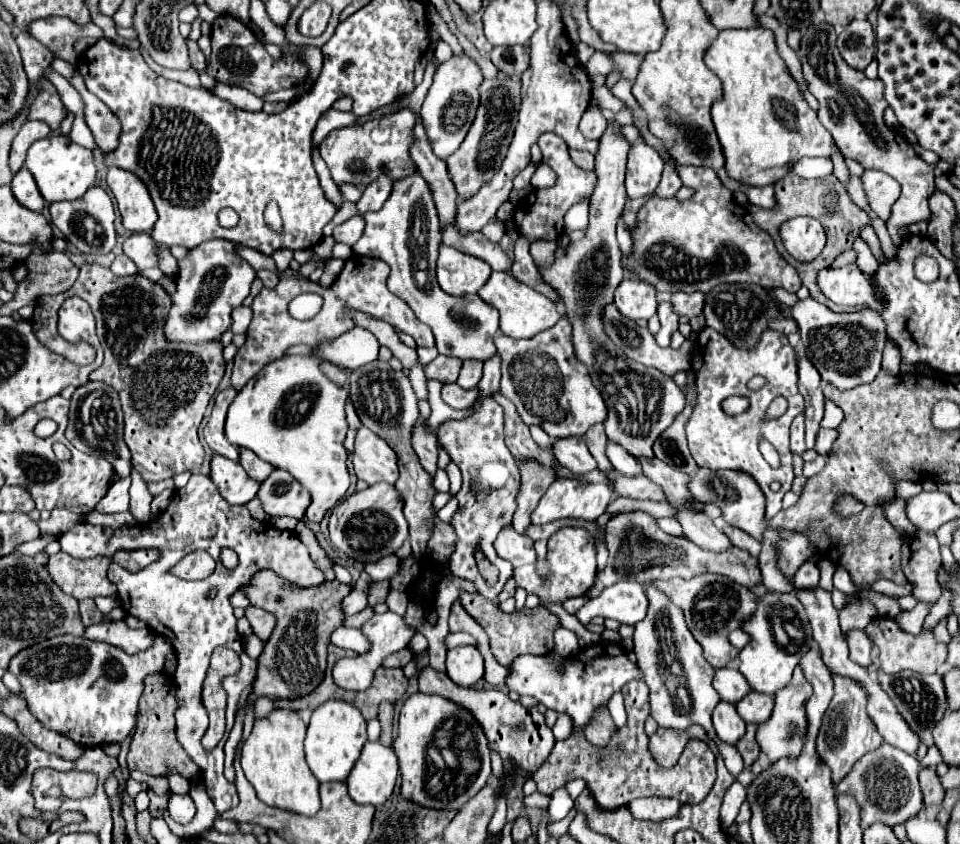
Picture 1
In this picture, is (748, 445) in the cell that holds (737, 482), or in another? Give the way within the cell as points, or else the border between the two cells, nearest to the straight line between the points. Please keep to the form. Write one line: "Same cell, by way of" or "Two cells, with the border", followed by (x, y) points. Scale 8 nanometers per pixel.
Two cells, with the border (699, 467), (705, 467), (717, 472), (721, 470), (736, 470), (753, 477), (754, 481), (758, 483), (760, 489), (764, 492), (765, 518), (769, 520)

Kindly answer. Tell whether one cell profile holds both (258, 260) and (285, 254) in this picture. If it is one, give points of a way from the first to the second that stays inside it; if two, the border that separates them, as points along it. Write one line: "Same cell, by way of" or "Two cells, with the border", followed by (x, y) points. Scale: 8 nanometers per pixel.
Two cells, with the border (271, 256), (271, 258), (275, 261), (277, 267), (277, 274)

